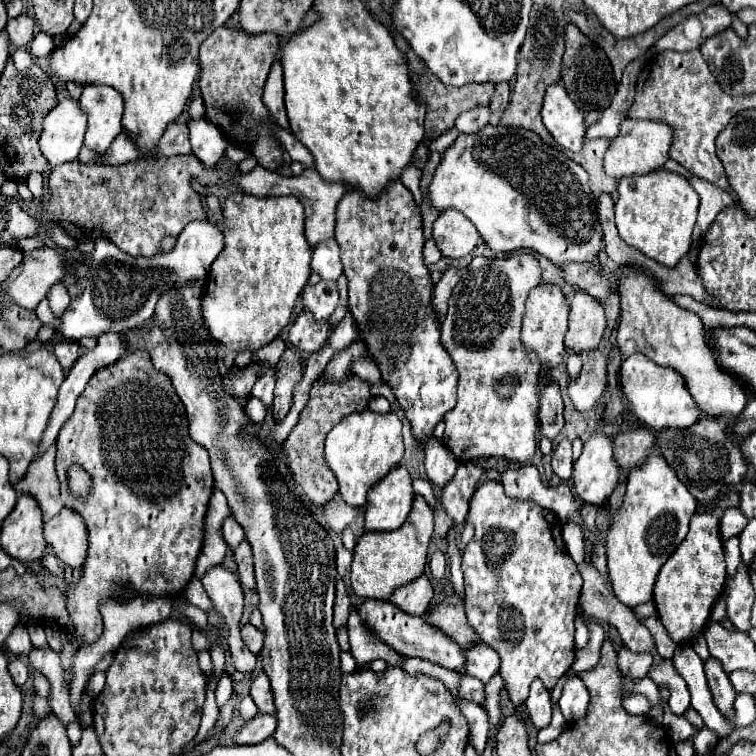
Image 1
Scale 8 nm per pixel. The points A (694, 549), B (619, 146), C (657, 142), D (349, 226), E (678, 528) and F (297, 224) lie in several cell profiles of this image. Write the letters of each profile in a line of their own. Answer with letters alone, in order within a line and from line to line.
A
B C
D
E
F

